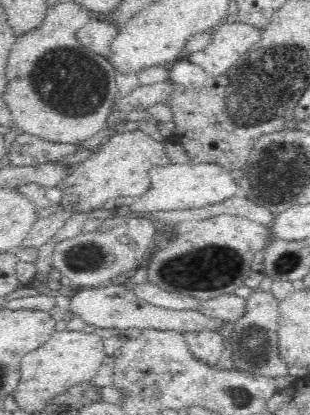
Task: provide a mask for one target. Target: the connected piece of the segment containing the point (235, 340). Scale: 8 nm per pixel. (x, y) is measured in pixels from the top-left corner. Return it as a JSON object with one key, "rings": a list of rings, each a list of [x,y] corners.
{"rings":[[[259,287],[246,294],[246,312],[239,318],[230,334],[229,348],[232,351],[235,370],[246,371],[248,375],[264,375],[273,379],[288,374],[288,364],[282,362],[278,356],[277,328],[279,321],[279,300],[269,290],[260,290]]]}

